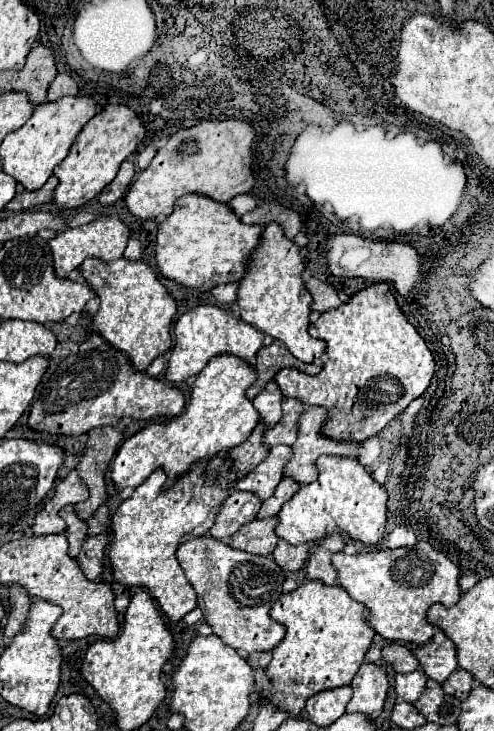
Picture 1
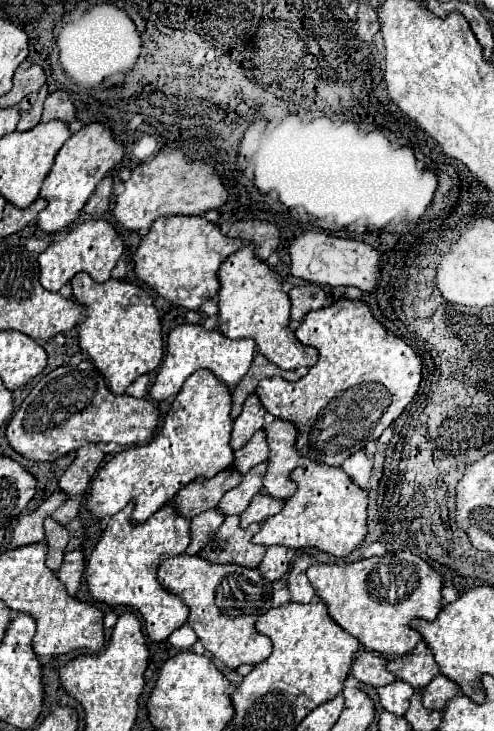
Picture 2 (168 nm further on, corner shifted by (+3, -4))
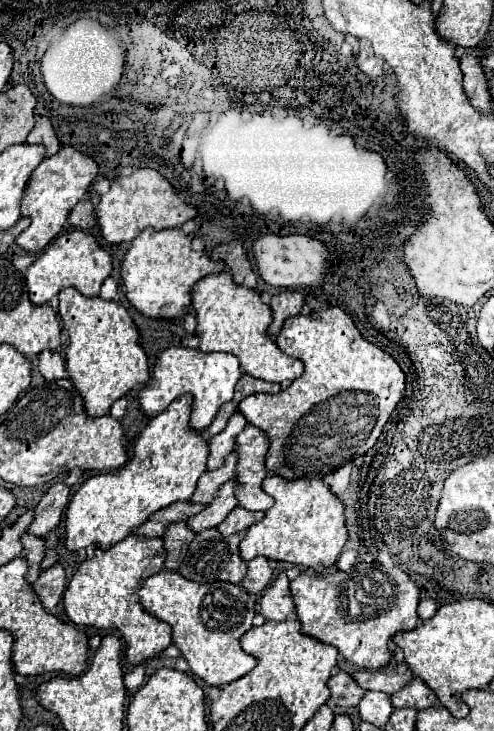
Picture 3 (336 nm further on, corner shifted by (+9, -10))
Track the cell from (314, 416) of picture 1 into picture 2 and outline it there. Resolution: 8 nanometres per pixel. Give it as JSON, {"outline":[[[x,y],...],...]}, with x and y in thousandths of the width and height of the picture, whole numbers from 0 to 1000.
{"outline":[[[555,575],[538,583],[538,591],[551,618],[543,627],[543,646],[534,651],[534,673],[555,681],[583,684],[599,673],[587,646],[615,632],[611,621],[595,613],[599,585],[583,575]]]}

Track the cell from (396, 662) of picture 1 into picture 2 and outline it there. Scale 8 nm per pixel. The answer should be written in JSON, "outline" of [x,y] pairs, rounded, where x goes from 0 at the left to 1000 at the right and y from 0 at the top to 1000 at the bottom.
{"outline":[[[737,892],[725,897],[725,906],[717,903],[709,922],[717,922],[729,933],[753,936],[753,938],[781,938],[798,933],[798,925],[781,919],[781,900],[761,892]]]}

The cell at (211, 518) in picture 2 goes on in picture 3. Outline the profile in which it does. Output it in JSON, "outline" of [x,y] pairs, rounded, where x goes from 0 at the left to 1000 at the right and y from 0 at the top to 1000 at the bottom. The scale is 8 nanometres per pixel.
{"outline":[[[352,714],[348,720],[340,720],[340,725],[328,733],[336,750],[336,766],[332,766],[336,780],[360,780],[364,755],[393,739],[393,733],[397,731],[377,720],[377,714]]]}

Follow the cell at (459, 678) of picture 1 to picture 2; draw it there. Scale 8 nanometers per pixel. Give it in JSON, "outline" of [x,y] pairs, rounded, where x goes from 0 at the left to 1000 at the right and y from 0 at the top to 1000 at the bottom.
{"outline":[[[883,925],[862,941],[854,941],[854,963],[870,971],[895,971],[919,949],[927,949],[931,941],[915,936],[903,925]]]}

